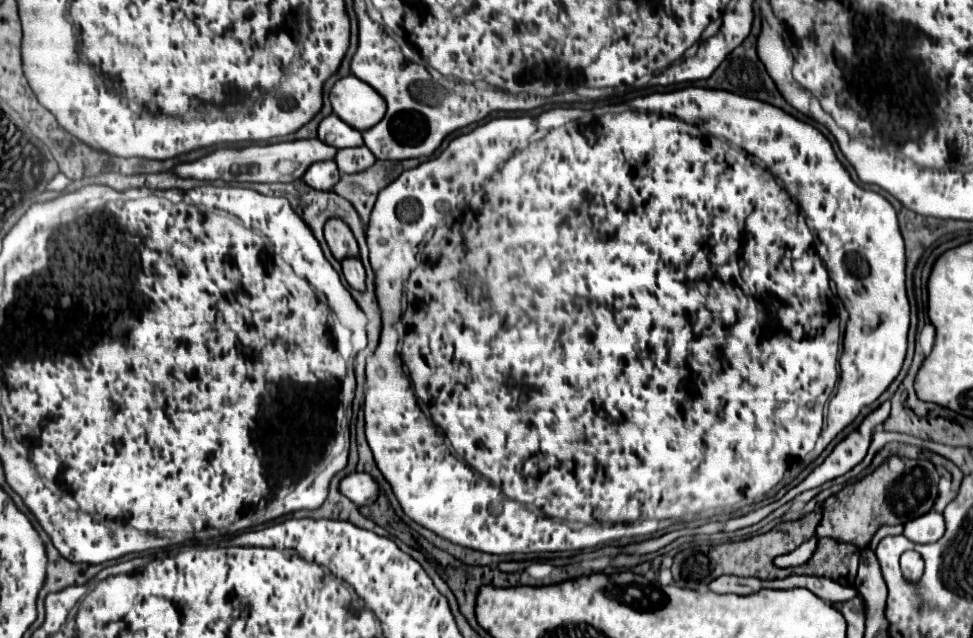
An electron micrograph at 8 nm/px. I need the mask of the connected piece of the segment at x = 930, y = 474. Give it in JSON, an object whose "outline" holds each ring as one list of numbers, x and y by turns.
{"outline":[[902,458,904,468,892,470,890,462,882,462,874,472,866,474,862,480,844,486,838,494,832,494,822,504,822,522,818,524,816,536,830,536,838,542,848,542,858,548,866,548,874,532,884,524,904,524,926,514,938,496,938,472,930,460,910,460]]}

